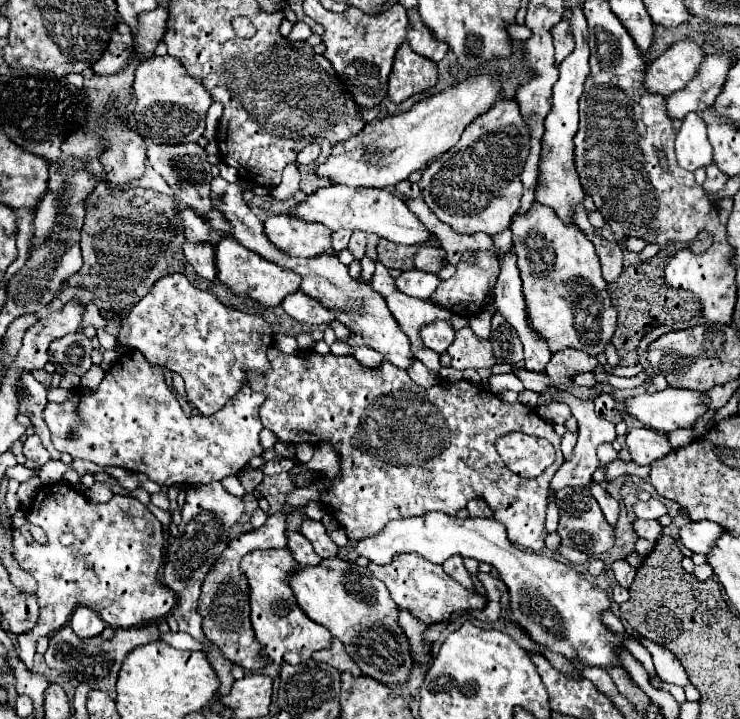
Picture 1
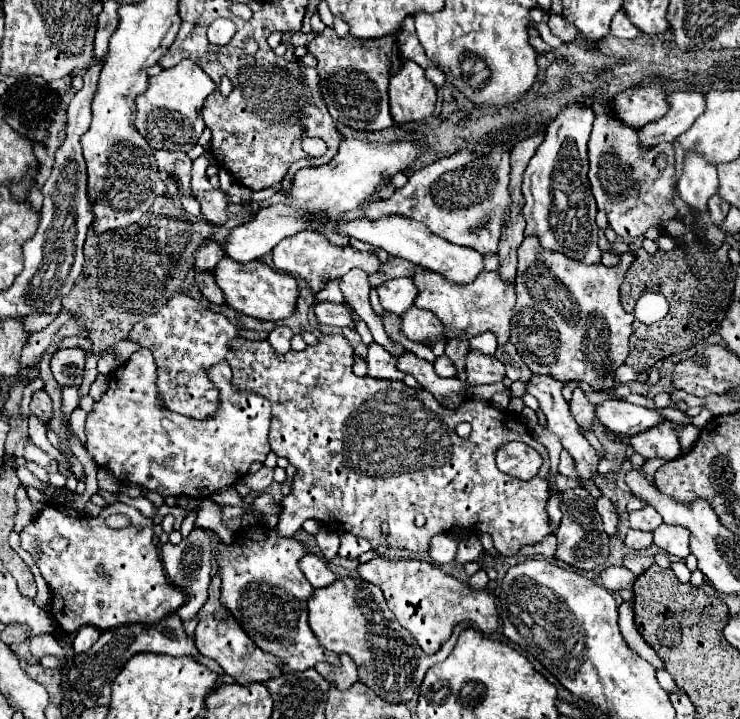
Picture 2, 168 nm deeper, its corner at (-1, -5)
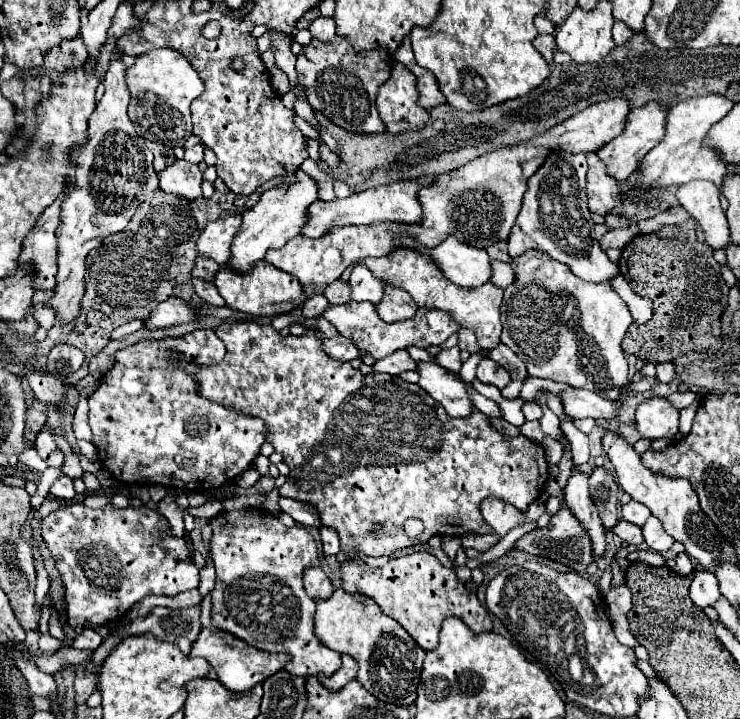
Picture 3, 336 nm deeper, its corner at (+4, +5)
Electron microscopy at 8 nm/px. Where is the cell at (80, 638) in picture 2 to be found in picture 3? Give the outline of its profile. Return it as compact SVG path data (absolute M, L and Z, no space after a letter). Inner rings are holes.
M84 628L84 630L74 638L72 646L78 648L78 650L94 650L94 648L98 648L100 642L102 642L102 636L100 636L96 630Z

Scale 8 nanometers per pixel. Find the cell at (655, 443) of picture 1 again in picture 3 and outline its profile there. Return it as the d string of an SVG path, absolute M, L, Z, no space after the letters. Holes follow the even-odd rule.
M664 398L644 400L636 408L636 430L642 438L674 438L678 434L678 410Z

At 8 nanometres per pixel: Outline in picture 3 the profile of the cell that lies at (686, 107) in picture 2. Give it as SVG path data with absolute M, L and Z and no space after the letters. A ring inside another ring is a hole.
M648 102L648 104L644 104L644 106L632 108L630 122L626 124L626 130L624 130L618 138L614 138L612 142L608 142L602 150L598 150L598 156L606 162L610 176L618 178L620 182L626 182L628 174L638 168L638 164L640 164L640 160L644 158L644 154L650 152L652 146L656 146L656 142L664 138L668 110L670 110L670 108L668 108L666 104L662 104L662 102Z

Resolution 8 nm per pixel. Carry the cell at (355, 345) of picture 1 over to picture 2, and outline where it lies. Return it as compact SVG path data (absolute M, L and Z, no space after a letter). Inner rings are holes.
M375 342L369 346L367 368L369 368L371 378L379 378L379 380L385 380L385 378L387 380L403 380L405 378L405 374L399 372L395 358Z

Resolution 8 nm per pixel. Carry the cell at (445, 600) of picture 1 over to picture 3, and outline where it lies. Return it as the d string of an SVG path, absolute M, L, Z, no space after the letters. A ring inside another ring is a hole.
M414 552L408 556L400 556L400 558L392 558L386 566L382 568L374 568L368 566L366 562L356 562L356 560L346 560L342 562L342 588L346 592L362 592L370 598L374 598L378 602L378 606L396 622L400 622L406 632L418 642L418 646L422 646L424 650L434 650L438 646L438 634L440 634L440 626L444 622L444 618L448 616L460 616L466 626L472 632L486 632L492 630L492 618L488 614L488 610L478 604L478 596L470 594L466 590L466 586L456 578L454 568L446 568L438 562L436 556L432 556L430 552Z

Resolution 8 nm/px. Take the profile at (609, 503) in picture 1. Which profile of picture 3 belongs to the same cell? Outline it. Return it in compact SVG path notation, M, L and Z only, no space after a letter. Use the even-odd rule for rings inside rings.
M596 468L590 474L590 494L592 500L600 512L604 530L612 530L618 522L618 510L616 510L616 496L618 496L618 486L614 482L614 476L604 468Z

